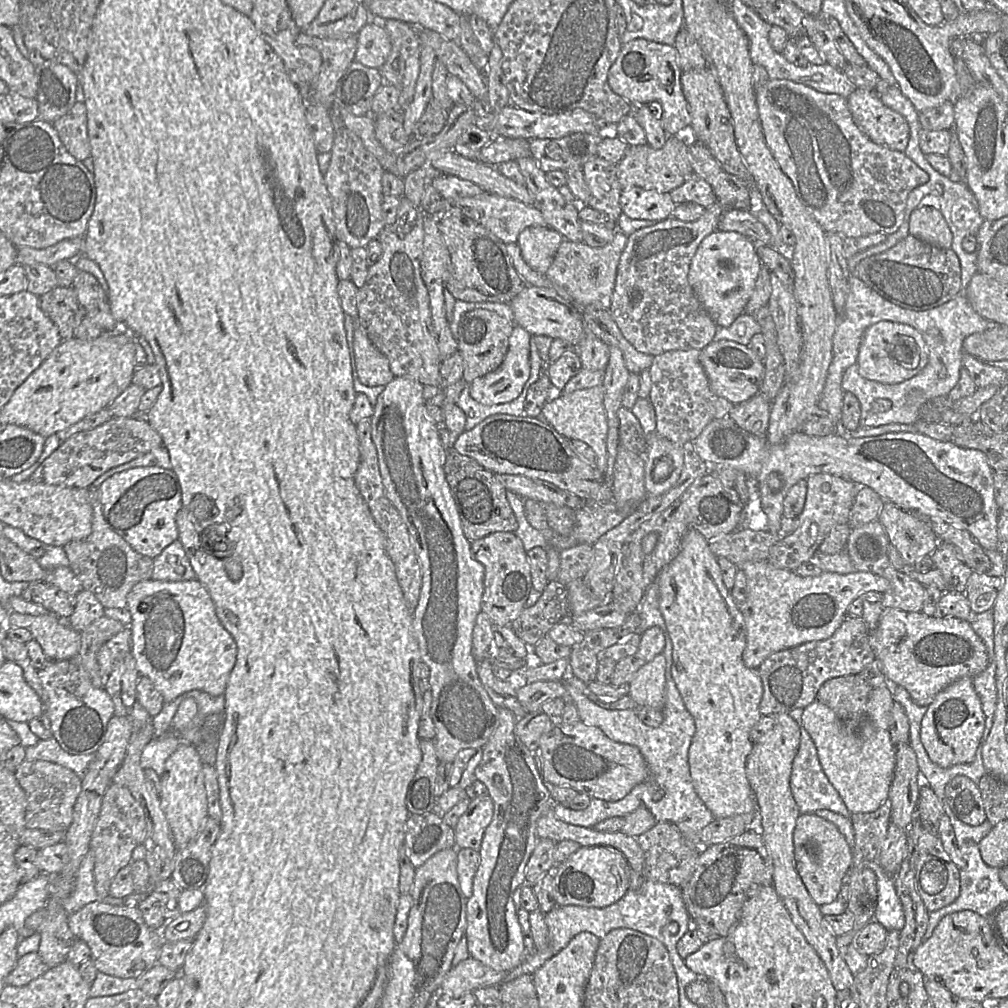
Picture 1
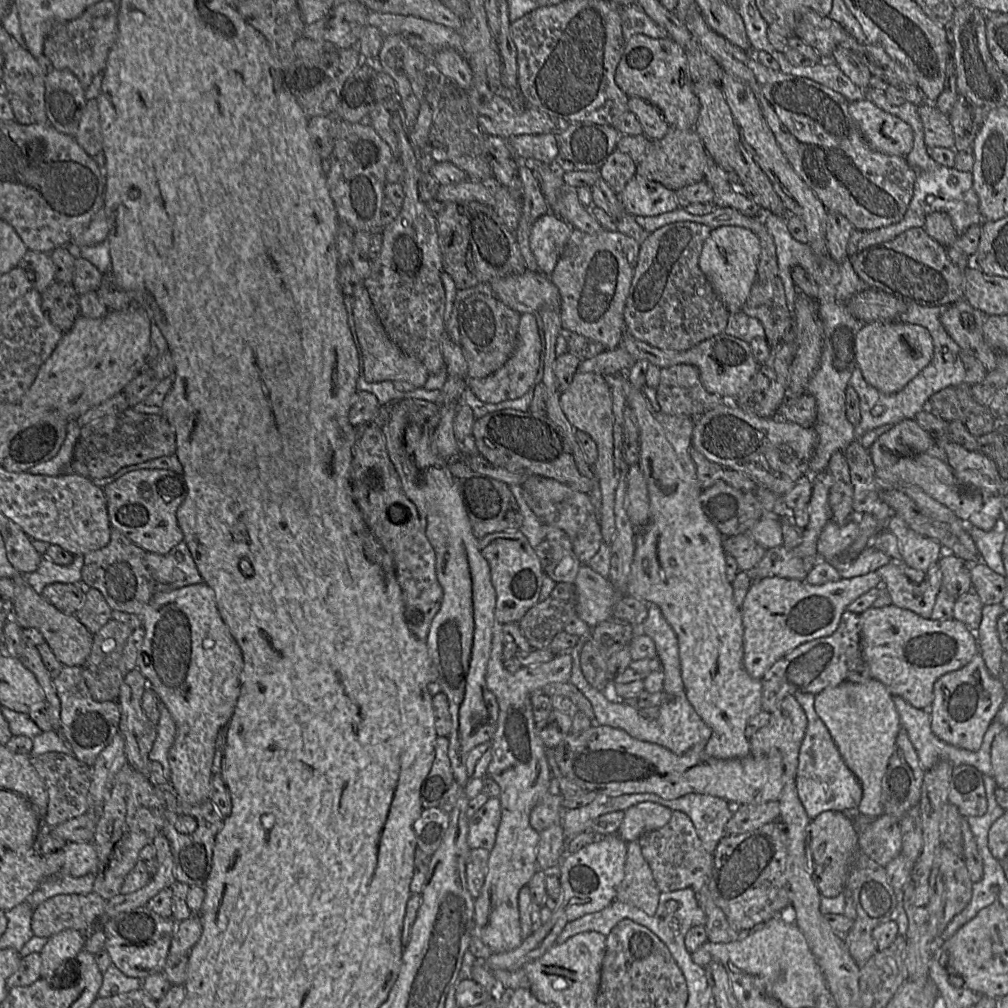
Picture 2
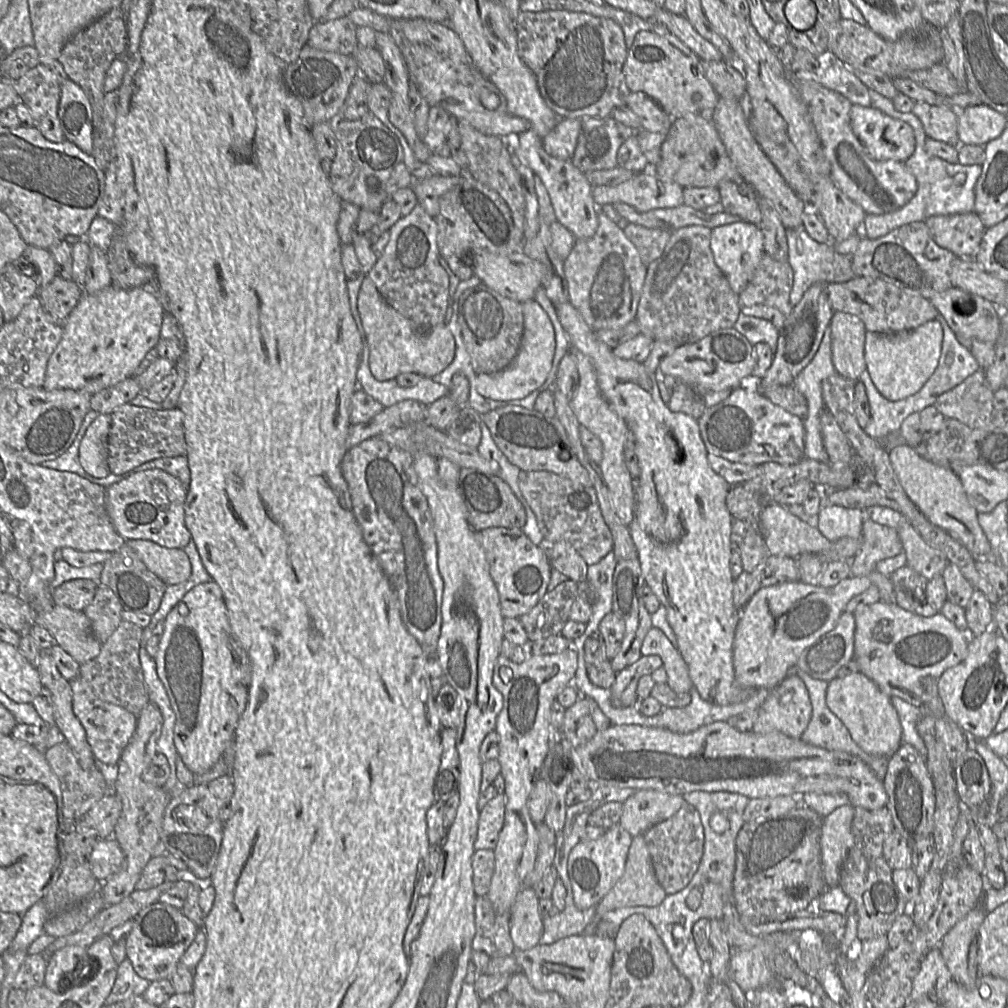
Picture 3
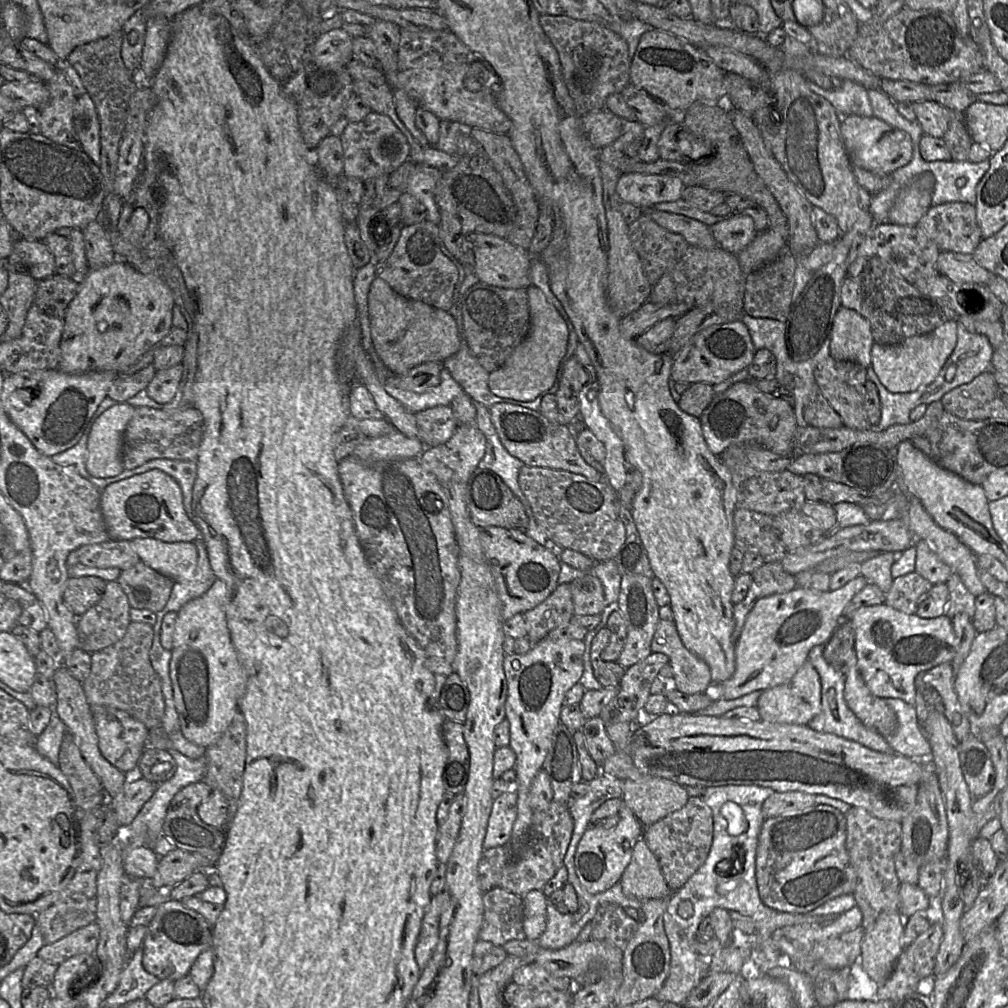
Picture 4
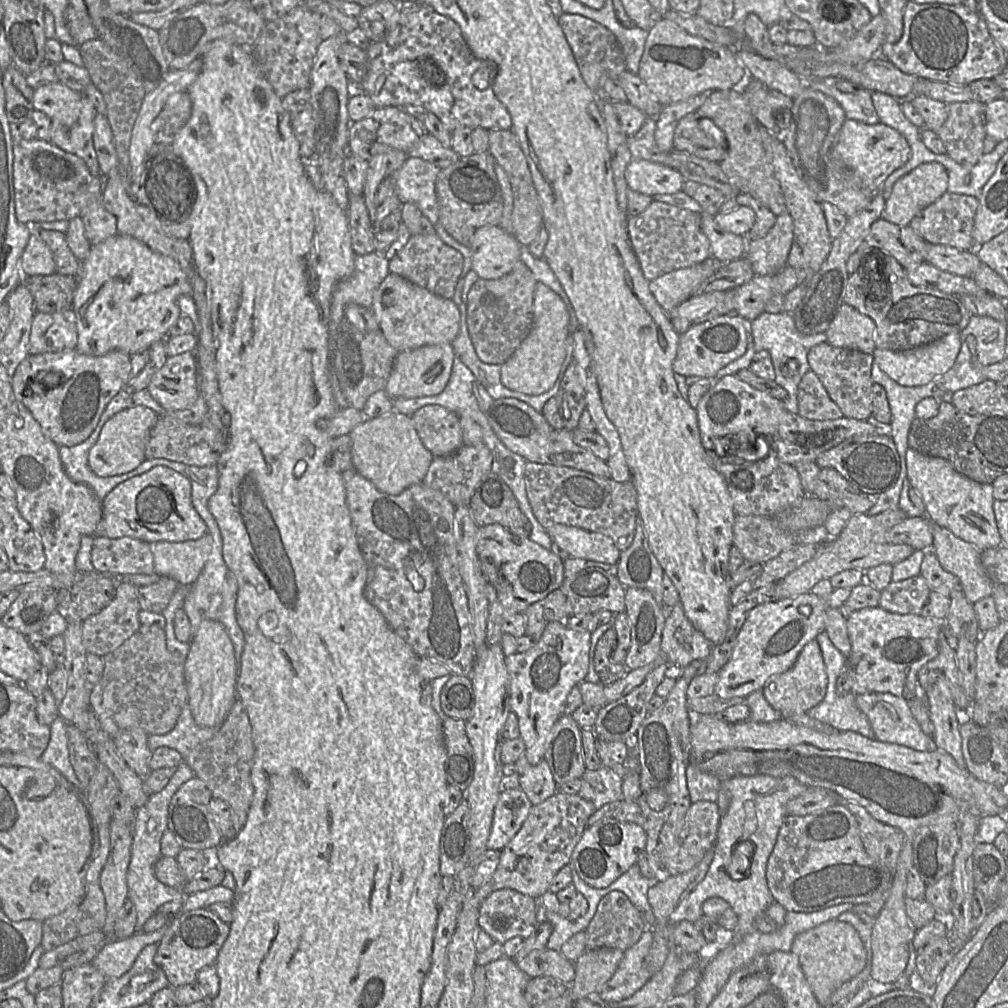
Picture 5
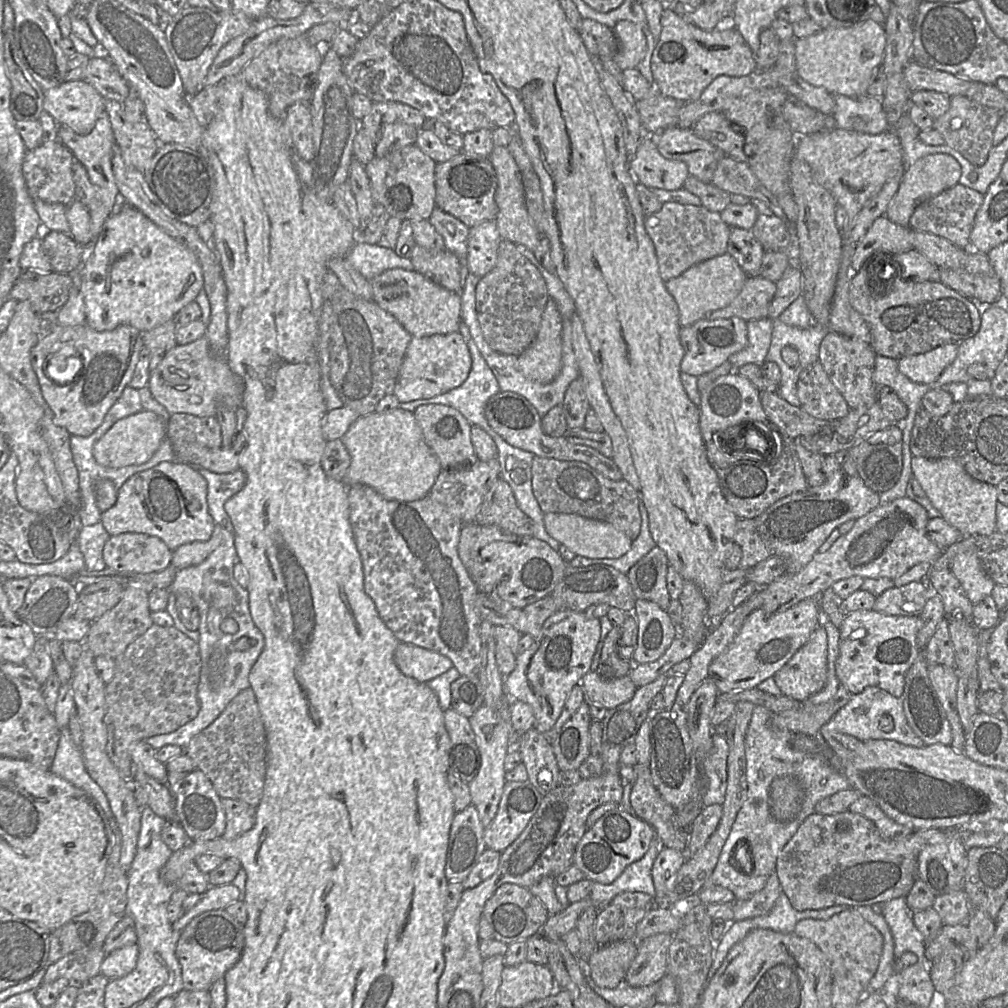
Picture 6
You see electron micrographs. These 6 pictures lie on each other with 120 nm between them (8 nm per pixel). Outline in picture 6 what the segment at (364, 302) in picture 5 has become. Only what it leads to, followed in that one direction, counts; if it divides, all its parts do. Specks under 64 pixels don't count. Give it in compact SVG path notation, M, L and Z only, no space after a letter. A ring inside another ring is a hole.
M355 243L345 256L346 263L368 281L392 268L412 270L409 258L398 256L394 249L377 244Z

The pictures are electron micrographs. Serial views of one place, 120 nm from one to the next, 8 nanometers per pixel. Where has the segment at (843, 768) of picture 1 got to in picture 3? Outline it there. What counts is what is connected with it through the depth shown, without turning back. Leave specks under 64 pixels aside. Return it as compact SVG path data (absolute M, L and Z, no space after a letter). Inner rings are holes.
M861 672L834 678L826 690L829 710L846 726L854 742L866 753L890 758L902 743L902 727L890 697Z

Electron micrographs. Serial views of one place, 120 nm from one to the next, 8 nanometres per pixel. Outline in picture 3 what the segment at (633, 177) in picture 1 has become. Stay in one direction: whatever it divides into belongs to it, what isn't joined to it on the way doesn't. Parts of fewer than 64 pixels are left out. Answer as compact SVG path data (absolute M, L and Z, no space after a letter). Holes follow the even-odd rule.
M684 115L673 119L661 146L661 159L651 170L683 188L717 188L724 181L744 182L728 156L713 121L701 115Z

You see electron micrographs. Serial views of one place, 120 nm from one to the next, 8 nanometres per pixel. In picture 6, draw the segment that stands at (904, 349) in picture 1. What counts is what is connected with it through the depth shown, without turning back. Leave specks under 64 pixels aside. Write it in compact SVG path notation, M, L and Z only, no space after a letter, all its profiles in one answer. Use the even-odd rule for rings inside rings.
M945 344L923 354L903 357L898 360L898 369L915 383L930 384L953 363L958 345Z

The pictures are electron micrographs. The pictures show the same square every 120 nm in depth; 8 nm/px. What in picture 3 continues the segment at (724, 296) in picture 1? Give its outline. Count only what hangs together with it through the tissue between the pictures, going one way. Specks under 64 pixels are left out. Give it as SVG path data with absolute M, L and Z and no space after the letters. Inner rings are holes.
M745 221L714 228L710 247L716 265L727 278L732 290L739 295L752 279L764 255L763 235L760 228L756 224Z

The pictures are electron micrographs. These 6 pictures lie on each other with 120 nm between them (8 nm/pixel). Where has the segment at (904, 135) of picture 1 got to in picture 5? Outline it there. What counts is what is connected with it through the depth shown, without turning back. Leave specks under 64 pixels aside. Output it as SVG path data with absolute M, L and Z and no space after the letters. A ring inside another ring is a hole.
M846 118L833 152L836 162L849 171L856 184L863 191L875 194L880 192L890 174L907 163L911 155L911 148L900 132L883 123L868 125Z

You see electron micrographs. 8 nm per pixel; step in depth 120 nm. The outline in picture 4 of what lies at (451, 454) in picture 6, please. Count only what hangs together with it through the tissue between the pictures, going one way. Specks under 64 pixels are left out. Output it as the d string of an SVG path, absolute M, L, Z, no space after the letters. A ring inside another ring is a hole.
M450 405L422 410L415 413L415 417L418 438L426 448L447 443L459 424Z

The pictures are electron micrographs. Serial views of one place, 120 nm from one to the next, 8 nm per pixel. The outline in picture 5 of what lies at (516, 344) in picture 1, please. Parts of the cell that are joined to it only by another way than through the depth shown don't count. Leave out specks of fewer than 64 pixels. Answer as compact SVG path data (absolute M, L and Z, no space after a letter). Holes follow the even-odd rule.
M537 281L533 300L533 326L514 354L501 365L501 383L510 390L537 396L550 390L559 375L566 355L569 313L561 298Z

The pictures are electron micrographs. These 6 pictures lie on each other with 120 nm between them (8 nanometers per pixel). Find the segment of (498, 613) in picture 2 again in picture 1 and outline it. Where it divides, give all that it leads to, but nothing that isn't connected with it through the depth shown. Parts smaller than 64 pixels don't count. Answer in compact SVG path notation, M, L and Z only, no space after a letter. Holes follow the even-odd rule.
M495 532L471 543L471 555L484 566L484 592L481 612L485 613L495 628L510 625L524 608L532 589L527 551L514 532Z

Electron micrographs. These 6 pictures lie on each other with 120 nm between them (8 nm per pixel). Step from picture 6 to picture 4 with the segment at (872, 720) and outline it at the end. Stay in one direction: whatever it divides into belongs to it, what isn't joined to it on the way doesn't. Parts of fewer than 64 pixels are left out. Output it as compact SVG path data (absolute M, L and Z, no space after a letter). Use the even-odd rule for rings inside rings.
M885 698L897 718L896 730L885 737L894 752L912 759L931 761L931 746L917 719L914 705L899 698Z

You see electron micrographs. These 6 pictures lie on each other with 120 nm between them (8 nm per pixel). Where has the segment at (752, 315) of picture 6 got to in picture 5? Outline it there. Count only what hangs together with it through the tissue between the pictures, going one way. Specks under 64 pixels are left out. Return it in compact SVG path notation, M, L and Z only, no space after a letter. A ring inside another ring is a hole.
M732 290L694 295L672 312L671 323L678 334L683 334L694 325L733 314L733 300Z

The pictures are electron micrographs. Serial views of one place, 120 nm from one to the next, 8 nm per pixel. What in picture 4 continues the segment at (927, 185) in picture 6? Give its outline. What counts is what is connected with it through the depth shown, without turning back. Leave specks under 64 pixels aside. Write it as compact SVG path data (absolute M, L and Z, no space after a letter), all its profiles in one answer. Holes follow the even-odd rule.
M924 172L905 186L897 195L888 213L888 222L896 225L915 226L932 206L935 176Z

